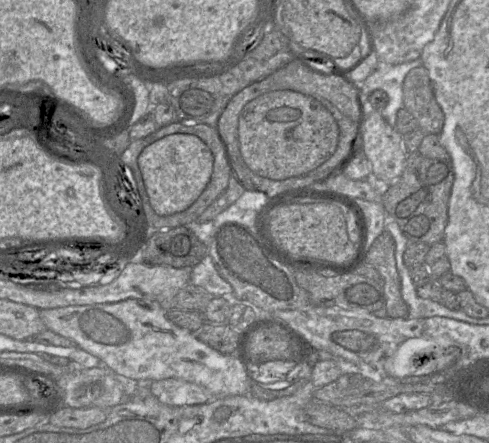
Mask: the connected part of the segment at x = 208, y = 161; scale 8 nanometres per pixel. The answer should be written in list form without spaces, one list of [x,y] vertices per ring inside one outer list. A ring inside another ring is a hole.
[[[193,134],[167,135],[146,146],[138,156],[150,206],[160,216],[169,216],[190,207],[208,185],[213,172],[213,154],[204,141]]]

